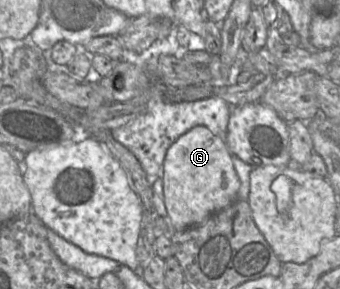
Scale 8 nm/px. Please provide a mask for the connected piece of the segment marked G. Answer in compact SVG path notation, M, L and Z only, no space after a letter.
M195 126L167 150L163 163L162 188L172 230L182 231L203 223L211 215L238 199L240 180L224 139L205 126Z

